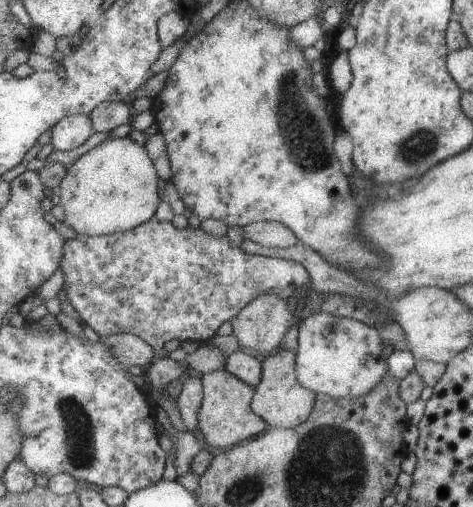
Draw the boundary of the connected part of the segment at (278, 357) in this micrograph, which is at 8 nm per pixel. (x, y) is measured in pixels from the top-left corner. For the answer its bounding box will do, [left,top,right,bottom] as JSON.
[252,350,316,428]

